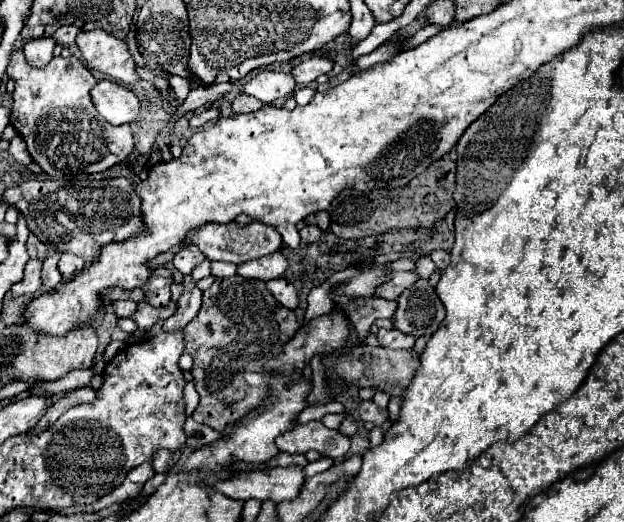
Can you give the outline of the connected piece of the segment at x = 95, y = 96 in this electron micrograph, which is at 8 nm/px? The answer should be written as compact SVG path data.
M100 80L90 94L98 114L112 126L132 124L136 120L140 110L140 100L136 98L134 92L126 90L124 86L110 80Z

